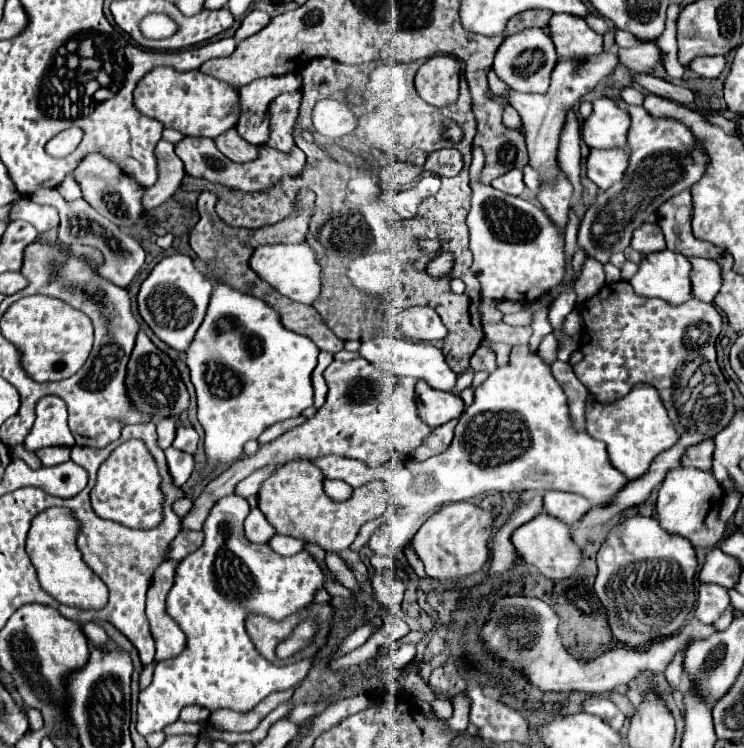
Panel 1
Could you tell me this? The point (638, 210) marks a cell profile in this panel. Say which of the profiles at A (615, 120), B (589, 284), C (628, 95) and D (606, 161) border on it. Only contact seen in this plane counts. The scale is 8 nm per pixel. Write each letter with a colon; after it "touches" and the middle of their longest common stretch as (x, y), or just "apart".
A: touches (630, 123)
B: touches (596, 260)
C: touches (628, 103)
D: touches (620, 178)

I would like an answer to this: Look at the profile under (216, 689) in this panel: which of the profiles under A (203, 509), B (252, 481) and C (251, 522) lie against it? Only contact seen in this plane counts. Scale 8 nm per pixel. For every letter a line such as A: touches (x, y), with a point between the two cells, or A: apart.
A: touches (212, 507)
B: touches (239, 496)
C: touches (246, 534)

